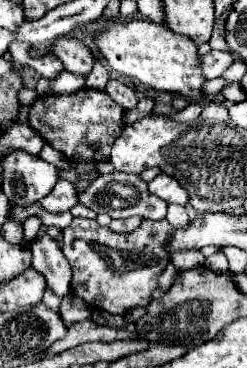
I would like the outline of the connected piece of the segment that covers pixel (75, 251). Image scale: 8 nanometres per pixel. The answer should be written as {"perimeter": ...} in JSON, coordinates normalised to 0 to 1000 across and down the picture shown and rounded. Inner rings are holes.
{"perimeter":[[[300,592],[251,630],[251,685],[291,723],[291,793],[324,804],[364,837],[445,853],[510,859],[559,832],[615,821],[615,793],[640,783],[640,755],[688,712],[664,685],[664,652],[680,652],[696,614],[680,598],[583,598],[543,630],[478,636],[445,620],[413,620],[389,598]]]}

